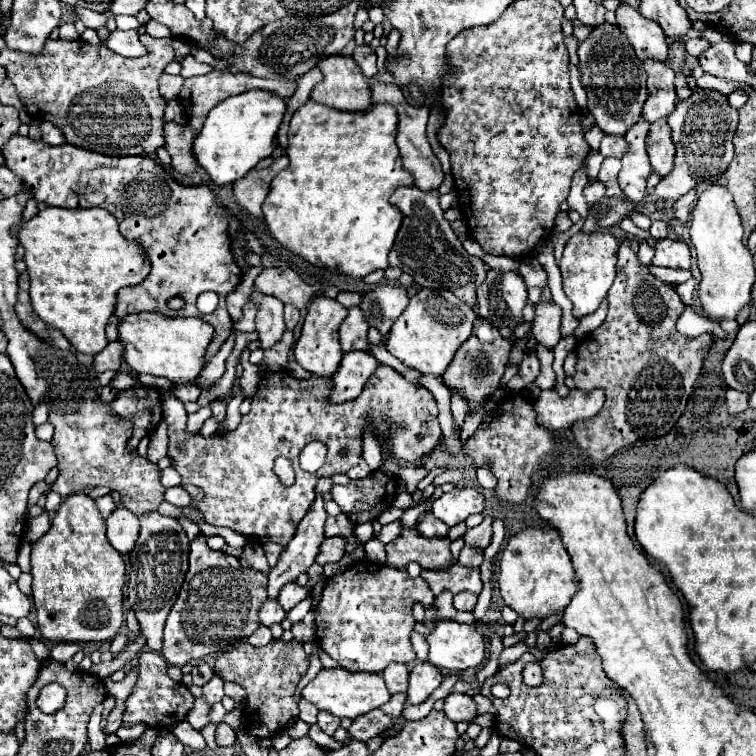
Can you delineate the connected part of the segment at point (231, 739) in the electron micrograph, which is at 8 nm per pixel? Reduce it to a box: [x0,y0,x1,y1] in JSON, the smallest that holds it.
[216,723,236,747]

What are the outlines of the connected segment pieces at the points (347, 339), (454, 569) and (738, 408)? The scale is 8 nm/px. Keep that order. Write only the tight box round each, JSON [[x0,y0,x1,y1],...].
[[340,307,368,351],[420,563,482,597],[726,389,748,415]]

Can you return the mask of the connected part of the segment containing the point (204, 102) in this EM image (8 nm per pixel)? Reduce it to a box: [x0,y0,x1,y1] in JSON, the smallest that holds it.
[180,71,298,133]

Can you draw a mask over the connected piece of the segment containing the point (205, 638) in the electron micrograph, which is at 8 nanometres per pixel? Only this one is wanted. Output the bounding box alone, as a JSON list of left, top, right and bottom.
[162,533,268,667]

